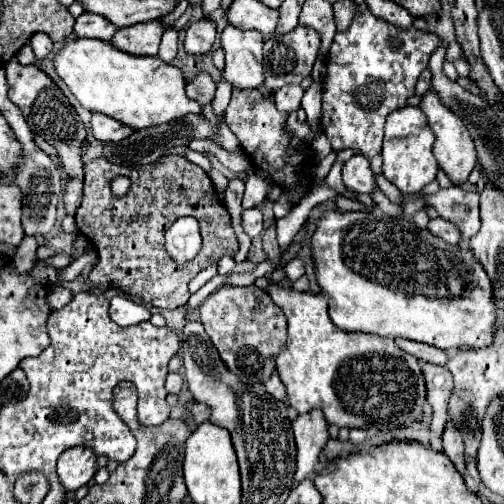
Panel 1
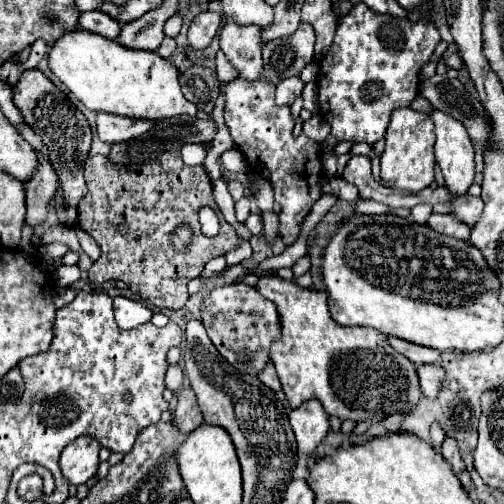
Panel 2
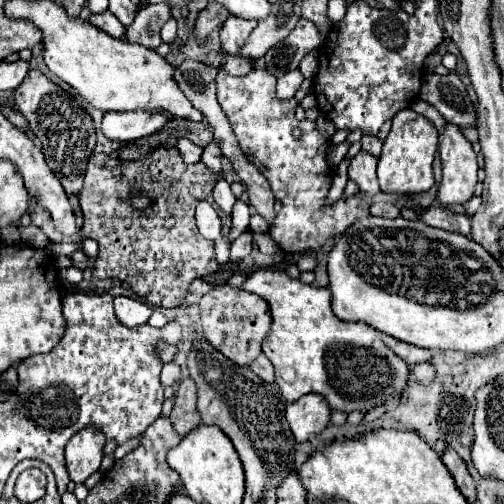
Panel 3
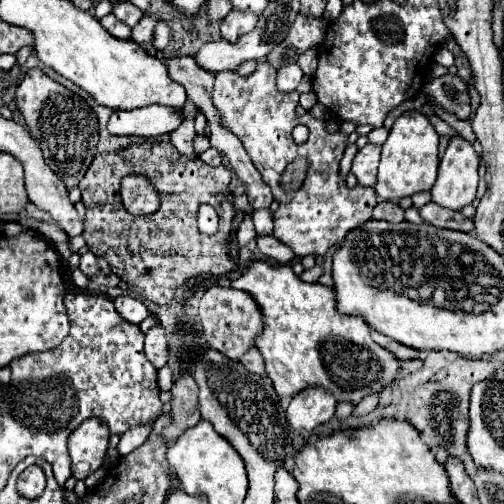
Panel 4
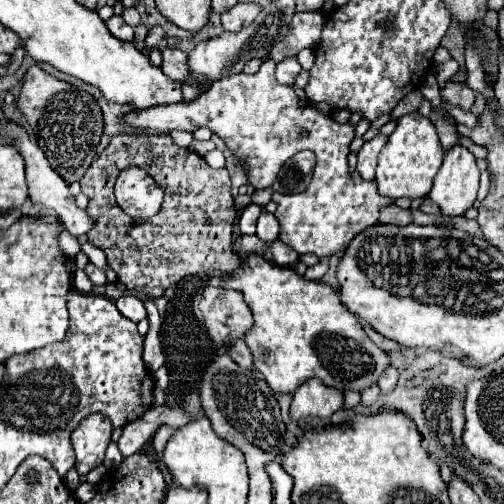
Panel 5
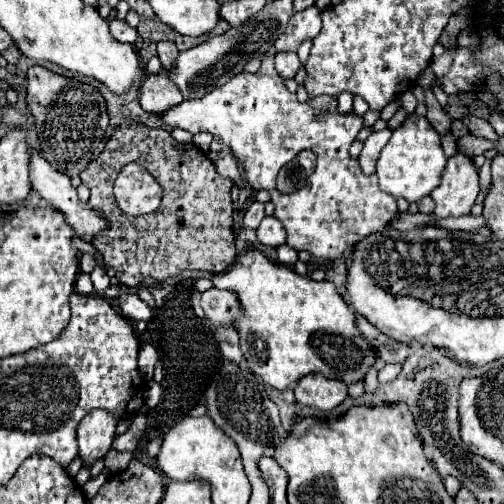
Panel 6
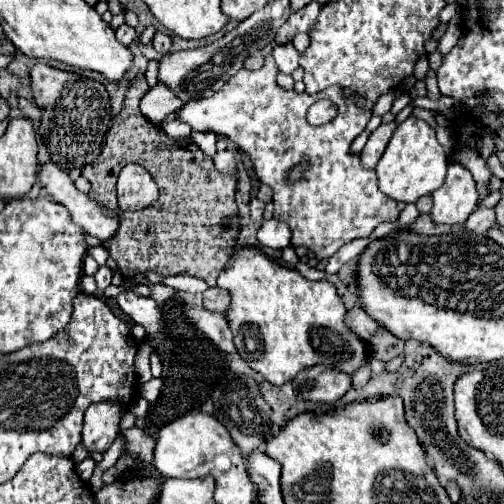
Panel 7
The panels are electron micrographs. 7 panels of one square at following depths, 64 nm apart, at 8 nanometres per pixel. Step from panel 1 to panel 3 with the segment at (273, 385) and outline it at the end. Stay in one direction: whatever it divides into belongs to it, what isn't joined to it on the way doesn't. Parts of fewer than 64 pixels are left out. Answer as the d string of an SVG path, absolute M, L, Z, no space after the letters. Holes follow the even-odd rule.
M260 356L250 370L254 370L254 374L260 376L264 382L274 382L274 368L266 356Z

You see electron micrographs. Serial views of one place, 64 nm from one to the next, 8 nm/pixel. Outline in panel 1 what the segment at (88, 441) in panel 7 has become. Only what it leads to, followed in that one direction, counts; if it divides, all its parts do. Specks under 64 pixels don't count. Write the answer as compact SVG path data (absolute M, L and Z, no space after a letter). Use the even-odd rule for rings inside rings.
M74 446L58 458L56 472L62 488L66 492L76 492L96 474L96 456L86 446Z

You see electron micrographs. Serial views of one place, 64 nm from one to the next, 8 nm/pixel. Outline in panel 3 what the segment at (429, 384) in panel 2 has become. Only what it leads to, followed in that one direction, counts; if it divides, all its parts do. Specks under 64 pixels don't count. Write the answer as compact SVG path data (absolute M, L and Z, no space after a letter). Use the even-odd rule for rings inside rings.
M424 362L424 364L414 366L414 368L412 368L412 374L414 374L414 378L416 378L418 382L422 382L424 386L428 386L428 384L432 384L432 380L436 378L436 368L432 368L430 362Z

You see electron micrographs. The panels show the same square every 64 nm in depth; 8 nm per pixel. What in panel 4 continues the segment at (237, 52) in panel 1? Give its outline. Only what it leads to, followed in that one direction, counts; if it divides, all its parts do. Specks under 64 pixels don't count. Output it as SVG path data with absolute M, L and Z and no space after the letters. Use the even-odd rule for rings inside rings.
M232 10L224 20L222 20L222 38L230 40L230 44L234 44L240 36L248 34L258 22L256 14L244 14L244 12L236 12Z

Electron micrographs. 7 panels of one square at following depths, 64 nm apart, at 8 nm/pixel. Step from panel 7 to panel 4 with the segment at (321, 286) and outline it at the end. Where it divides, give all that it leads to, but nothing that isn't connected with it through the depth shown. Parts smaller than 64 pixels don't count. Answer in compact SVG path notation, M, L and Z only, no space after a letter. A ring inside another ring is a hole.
M262 260L252 262L248 268L244 268L242 276L232 282L232 288L246 290L248 294L252 294L264 314L264 332L256 340L256 348L264 356L268 378L272 380L278 396L294 398L304 388L318 386L330 392L336 402L352 402L356 406L362 398L370 394L380 394L384 386L396 382L400 374L398 358L372 340L370 328L364 320L338 314L332 288L302 282L298 276L294 276L290 266L270 266Z

